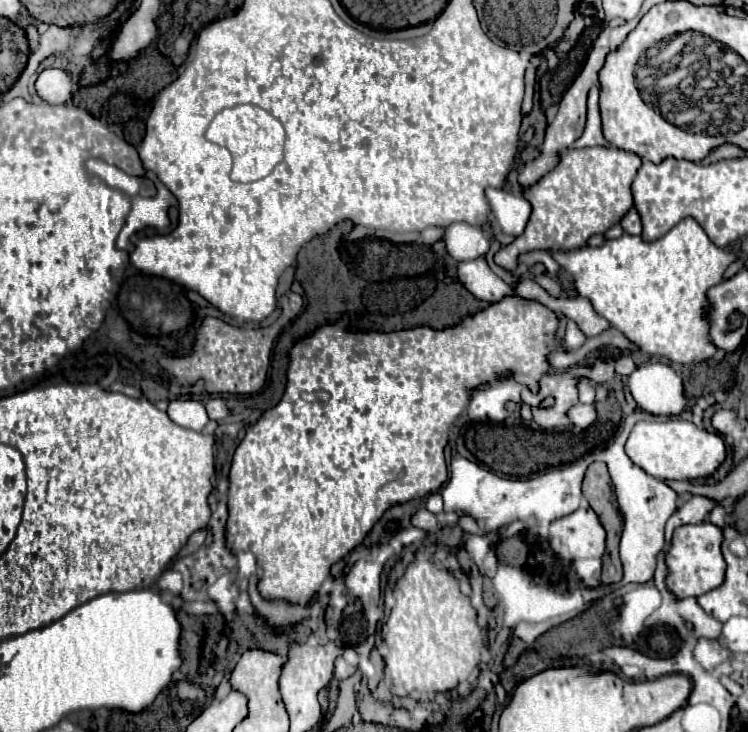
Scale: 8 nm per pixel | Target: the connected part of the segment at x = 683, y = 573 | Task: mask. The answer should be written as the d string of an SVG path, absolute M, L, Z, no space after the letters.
M710 521L696 523L696 525L682 525L674 531L672 547L666 553L666 565L670 569L666 583L674 591L676 597L680 597L680 599L692 597L692 595L696 597L696 595L702 595L722 583L724 569L726 569L726 561L720 551L722 541L724 541L722 527L718 527Z

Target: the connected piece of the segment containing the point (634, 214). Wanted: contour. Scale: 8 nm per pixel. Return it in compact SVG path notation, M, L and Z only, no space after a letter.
M634 207L624 215L622 227L624 227L624 231L630 233L630 235L640 235L640 233L642 233L642 221L640 221L640 215L638 215L638 211L636 211Z

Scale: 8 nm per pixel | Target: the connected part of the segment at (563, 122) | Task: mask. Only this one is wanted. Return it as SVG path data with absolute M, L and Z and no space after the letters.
M598 47L598 49L594 49L594 51L590 53L590 57L586 59L586 65L584 65L584 69L582 69L582 73L576 77L576 81L572 83L572 87L566 91L566 97L562 97L560 107L558 107L558 113L556 113L552 125L546 129L546 139L544 139L544 143L542 143L542 147L540 147L540 157L532 159L532 161L524 167L524 171L518 175L520 185L528 187L528 185L536 183L542 175L546 175L546 173L558 163L558 153L560 153L562 149L566 149L568 145L572 145L572 143L582 135L584 123L586 123L586 97L588 97L590 87L598 81L598 73L600 73L600 69L602 69L608 53L610 53L608 47Z

